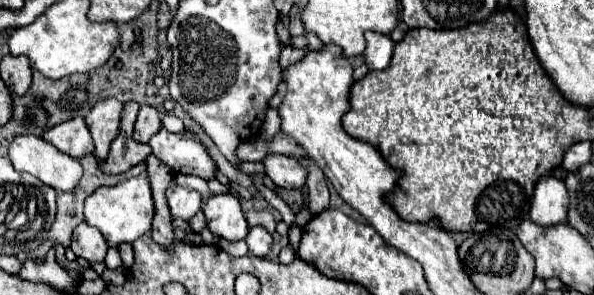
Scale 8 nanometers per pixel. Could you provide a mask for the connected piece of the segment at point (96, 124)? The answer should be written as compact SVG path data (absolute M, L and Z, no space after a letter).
M104 99L96 107L92 107L90 115L86 115L86 125L96 145L96 159L106 159L110 145L120 129L122 107L124 105L118 99Z

